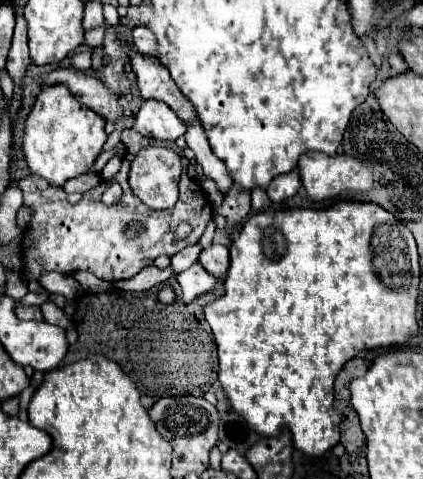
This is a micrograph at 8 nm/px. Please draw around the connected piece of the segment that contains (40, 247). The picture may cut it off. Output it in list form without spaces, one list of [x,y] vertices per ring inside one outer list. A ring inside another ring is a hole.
[[[131,128],[123,130],[121,140],[127,146],[127,154],[123,156],[121,170],[117,172],[115,182],[121,184],[123,196],[113,206],[105,206],[101,202],[101,194],[105,192],[107,182],[101,182],[97,188],[83,194],[81,202],[73,206],[67,202],[67,194],[61,188],[51,186],[49,182],[45,182],[43,178],[39,178],[35,174],[27,176],[23,180],[17,180],[17,186],[23,192],[25,204],[35,208],[31,226],[25,232],[23,242],[21,242],[23,262],[27,266],[27,272],[33,278],[39,278],[43,272],[73,274],[79,270],[87,270],[107,282],[125,280],[125,278],[135,276],[135,272],[139,272],[141,268],[153,264],[153,260],[157,256],[161,256],[161,254],[173,256],[173,246],[175,246],[175,254],[177,254],[187,244],[195,244],[201,238],[205,226],[209,224],[209,220],[213,216],[213,210],[211,210],[211,204],[209,204],[203,188],[187,176],[189,160],[183,156],[183,174],[181,174],[181,182],[179,182],[177,204],[167,210],[153,210],[153,208],[145,206],[131,192],[131,188],[127,184],[127,174],[129,174],[131,158],[143,146],[159,144],[159,140],[141,136],[139,132],[135,132]],[[179,222],[191,222],[191,228],[193,228],[191,234],[183,240],[175,238],[175,228]]]

